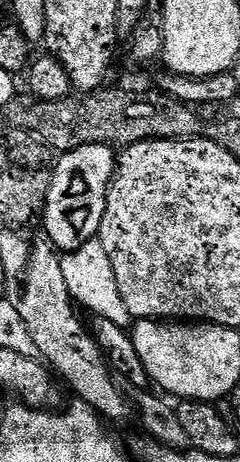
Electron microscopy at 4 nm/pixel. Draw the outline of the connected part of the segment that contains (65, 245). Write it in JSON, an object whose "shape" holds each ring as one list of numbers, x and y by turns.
{"shape":[[87,145,63,154,55,162,42,214,43,232,61,254,72,253,99,234,108,189,116,175,117,154,110,145]]}

